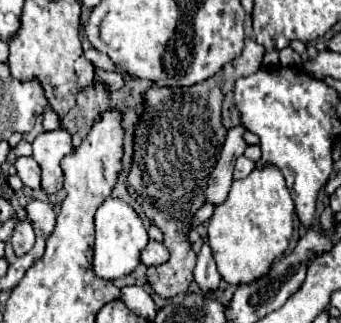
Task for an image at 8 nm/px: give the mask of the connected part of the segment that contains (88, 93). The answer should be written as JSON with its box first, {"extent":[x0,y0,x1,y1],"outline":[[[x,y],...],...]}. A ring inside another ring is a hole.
{"extent":[60,85,109,147],"outline":[[[98,85],[86,87],[77,94],[76,104],[68,111],[68,115],[62,119],[62,125],[60,125],[72,135],[74,147],[78,147],[84,141],[96,117],[108,107],[109,94],[106,91],[100,91]]]}

